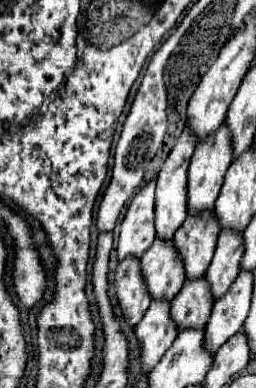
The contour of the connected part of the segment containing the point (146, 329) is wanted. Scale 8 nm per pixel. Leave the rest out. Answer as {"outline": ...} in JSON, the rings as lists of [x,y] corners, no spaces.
{"outline":[[[153,299],[145,317],[137,325],[137,339],[141,343],[141,361],[145,371],[151,371],[161,355],[177,337],[177,325],[171,319],[171,307],[165,299]]]}

